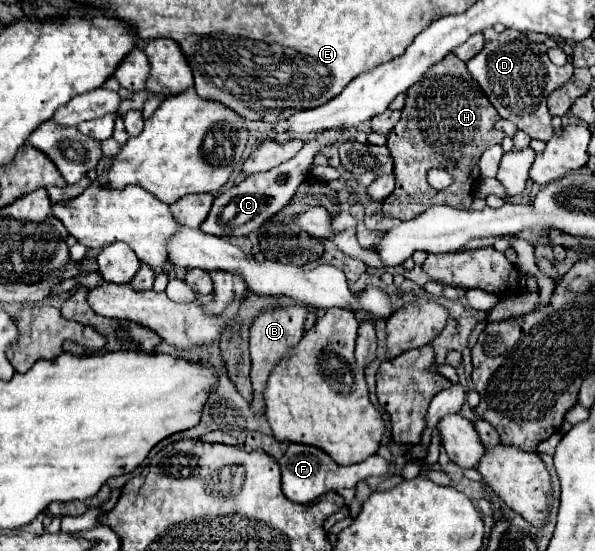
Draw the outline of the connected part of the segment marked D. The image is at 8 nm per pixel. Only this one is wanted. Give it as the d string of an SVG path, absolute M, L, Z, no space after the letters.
M486 28L484 38L484 48L466 62L468 74L476 80L476 84L480 84L490 104L502 118L510 120L532 138L548 142L554 136L554 130L552 116L546 108L546 98L552 90L572 78L574 66L570 62L564 66L552 64L544 48L530 42L526 34L518 30L504 30L502 34L498 34L494 28Z

